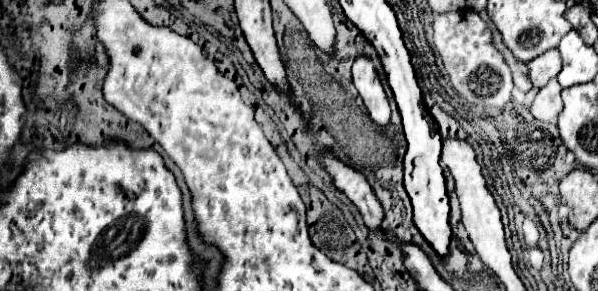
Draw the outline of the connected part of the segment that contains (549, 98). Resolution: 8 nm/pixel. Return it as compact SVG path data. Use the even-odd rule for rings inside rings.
M551 79L543 89L539 89L535 101L531 103L529 107L531 115L543 123L555 123L557 113L563 109L559 93L561 93L561 85L557 83L557 79Z

